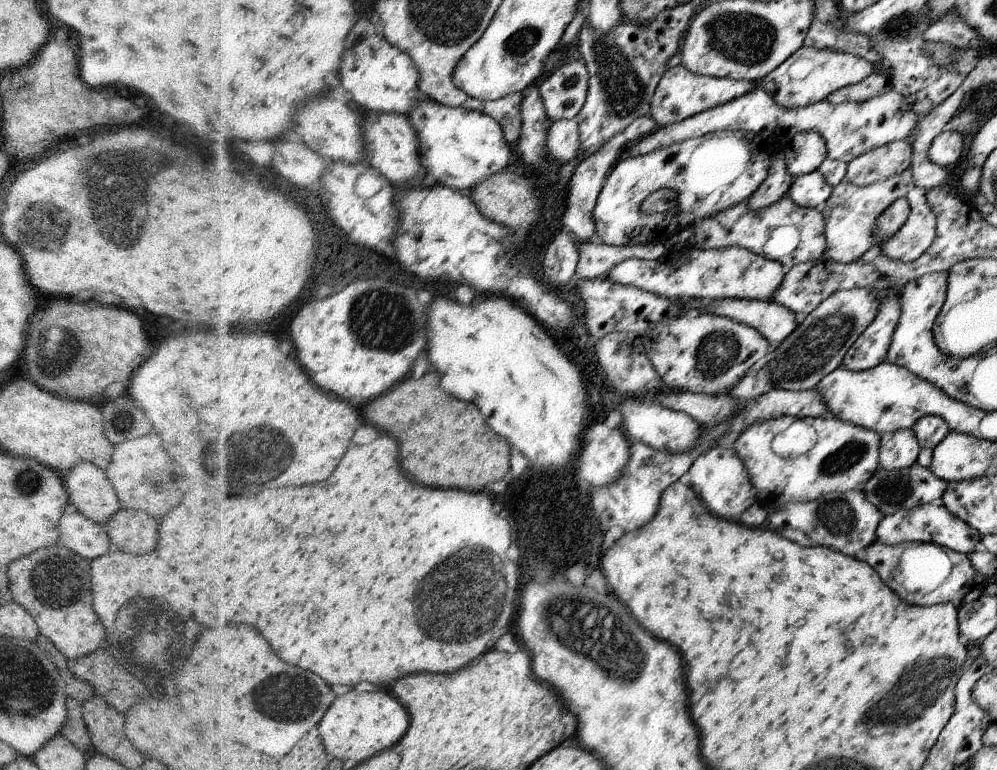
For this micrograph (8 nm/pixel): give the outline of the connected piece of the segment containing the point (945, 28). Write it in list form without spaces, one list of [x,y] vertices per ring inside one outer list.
[[[949,11],[932,24],[932,30],[924,34],[928,41],[943,42],[963,49],[972,48],[980,52],[980,39],[975,30],[969,28],[956,12]]]

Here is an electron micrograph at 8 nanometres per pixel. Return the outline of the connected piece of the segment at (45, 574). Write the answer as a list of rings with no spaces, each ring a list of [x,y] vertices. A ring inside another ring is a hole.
[[[56,544],[16,559],[8,566],[11,601],[32,616],[39,633],[48,638],[68,660],[78,660],[96,652],[107,637],[105,626],[93,609],[90,562]]]

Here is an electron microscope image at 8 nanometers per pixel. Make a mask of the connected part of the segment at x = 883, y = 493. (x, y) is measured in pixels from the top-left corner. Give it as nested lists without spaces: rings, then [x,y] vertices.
[[[914,462],[912,466],[897,471],[886,471],[880,468],[875,476],[860,489],[864,492],[866,500],[872,502],[885,517],[901,510],[912,510],[920,505],[940,503],[946,492],[946,486],[948,486],[946,480],[938,478],[930,468]]]

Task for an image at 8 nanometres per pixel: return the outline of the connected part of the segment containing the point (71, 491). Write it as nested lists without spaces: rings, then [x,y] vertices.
[[[81,462],[71,471],[63,475],[64,486],[68,492],[69,503],[76,506],[78,513],[83,514],[88,520],[99,525],[105,525],[113,514],[120,510],[120,502],[114,487],[106,478],[105,470],[91,462]]]

